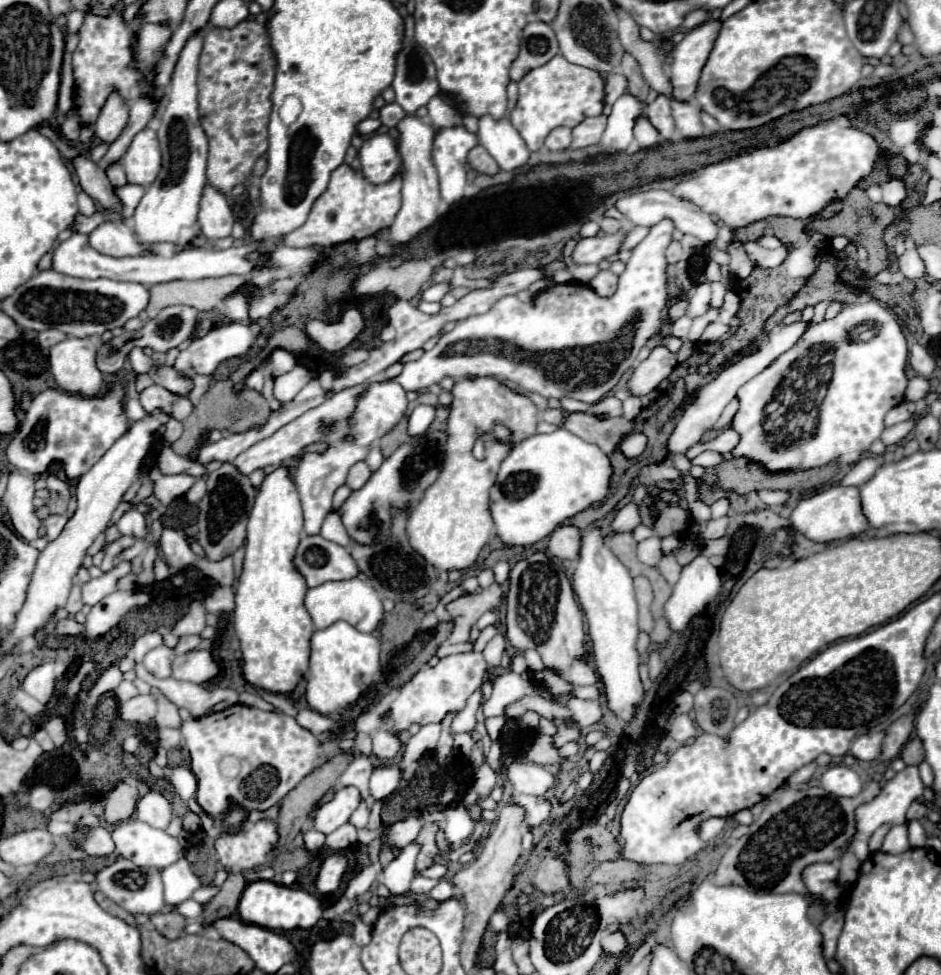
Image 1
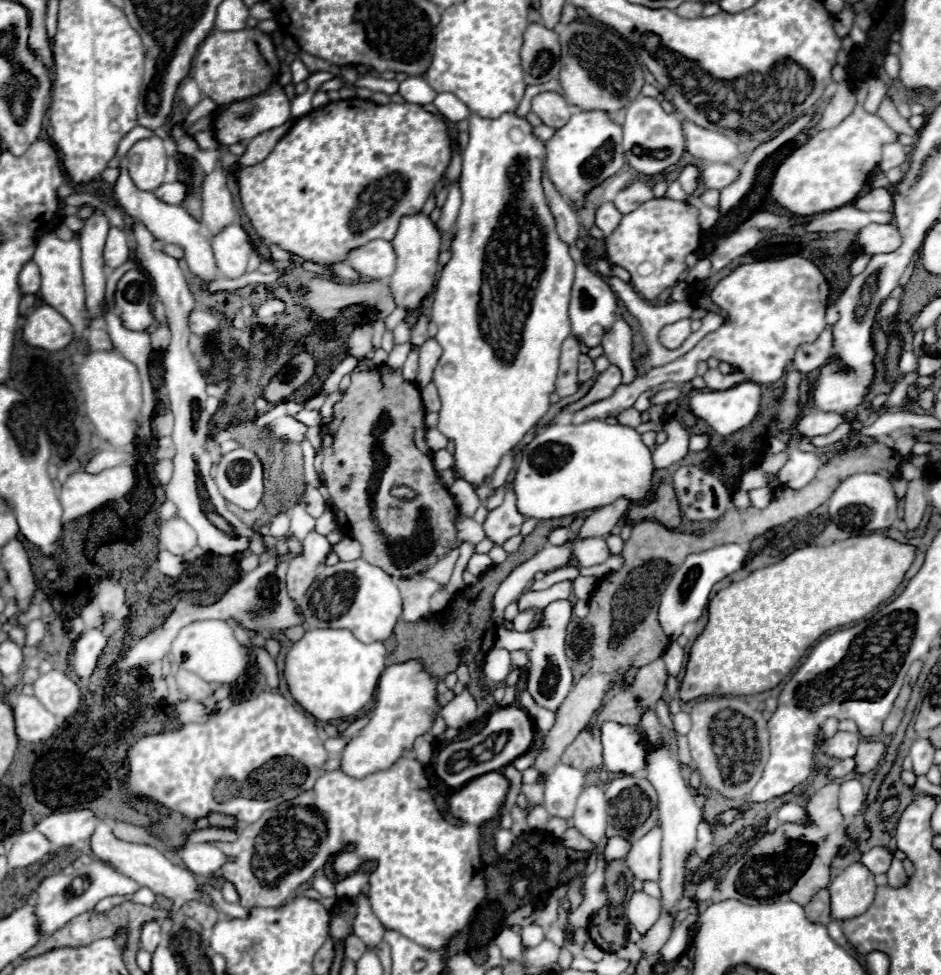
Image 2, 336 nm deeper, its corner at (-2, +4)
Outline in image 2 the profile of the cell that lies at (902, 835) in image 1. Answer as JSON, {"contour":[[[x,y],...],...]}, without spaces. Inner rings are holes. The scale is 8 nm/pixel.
{"contour":[[[894,859],[894,861],[892,861],[892,867],[890,867],[890,871],[888,871],[888,885],[890,885],[890,887],[902,887],[906,879],[908,879],[908,877],[906,877],[906,871],[904,871],[902,861]]]}

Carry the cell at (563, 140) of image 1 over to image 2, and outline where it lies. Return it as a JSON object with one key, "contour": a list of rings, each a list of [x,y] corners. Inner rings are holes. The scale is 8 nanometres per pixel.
{"contour":[[[554,91],[538,93],[532,99],[532,111],[542,119],[544,125],[548,125],[552,129],[560,129],[562,125],[566,125],[572,115],[570,105],[564,101],[562,95],[558,95]]]}

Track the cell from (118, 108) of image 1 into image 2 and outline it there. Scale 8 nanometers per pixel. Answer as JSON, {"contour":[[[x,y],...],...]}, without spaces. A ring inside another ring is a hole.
{"contour":[[[122,169],[120,179],[118,179],[116,187],[114,187],[114,193],[116,193],[120,205],[124,207],[124,211],[130,217],[134,217],[136,221],[144,223],[148,227],[148,231],[152,231],[152,235],[156,235],[158,241],[174,243],[174,245],[178,245],[184,251],[184,259],[188,263],[190,273],[194,273],[202,281],[214,281],[218,277],[218,269],[216,269],[216,261],[214,261],[214,255],[212,255],[210,239],[200,233],[200,223],[182,205],[168,205],[168,203],[156,199],[154,193],[140,191],[132,183],[132,179],[130,179],[126,169]]]}

